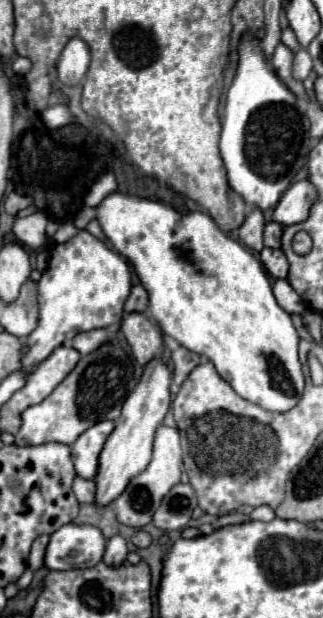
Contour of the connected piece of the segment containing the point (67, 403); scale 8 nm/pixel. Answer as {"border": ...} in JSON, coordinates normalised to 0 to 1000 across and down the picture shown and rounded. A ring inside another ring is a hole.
{"border":[[[322,557],[272,576],[254,576],[241,592],[192,615],[192,621],[124,654],[68,667],[68,689],[50,699],[50,722],[111,722],[186,715],[217,722],[254,699],[316,680],[359,680],[378,654],[421,625],[415,592],[402,576],[365,557]]]}

